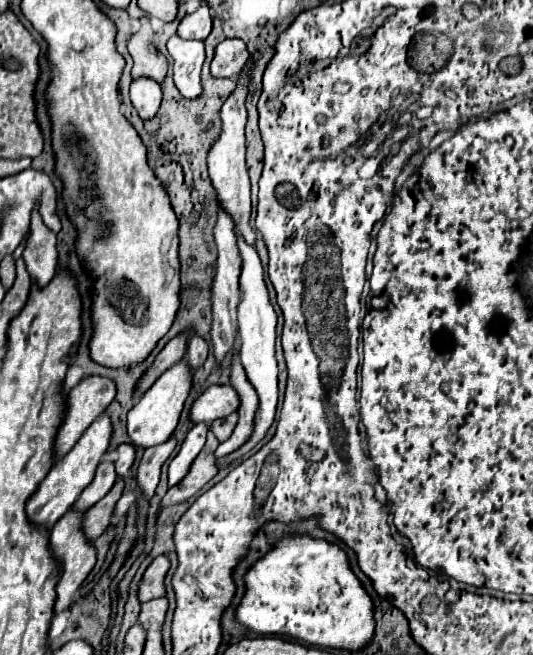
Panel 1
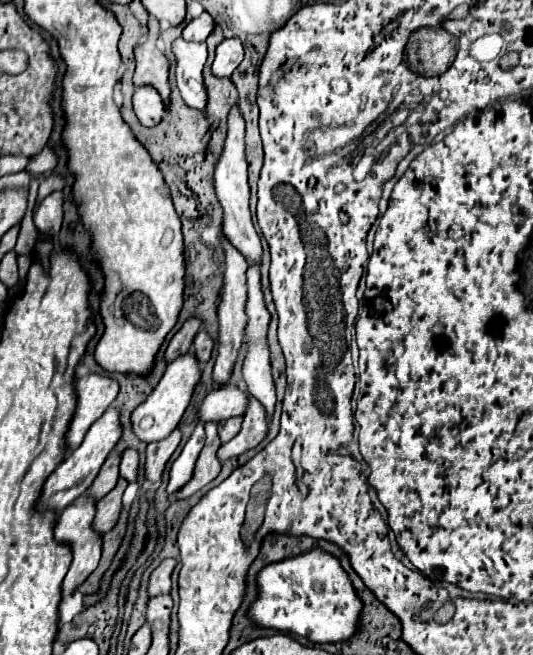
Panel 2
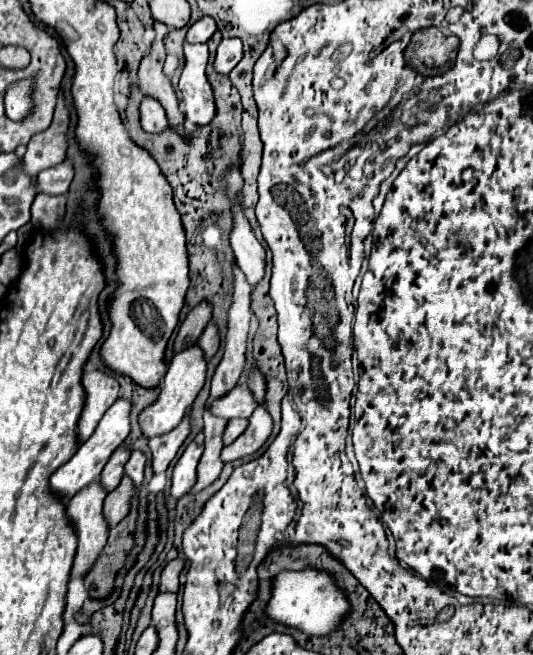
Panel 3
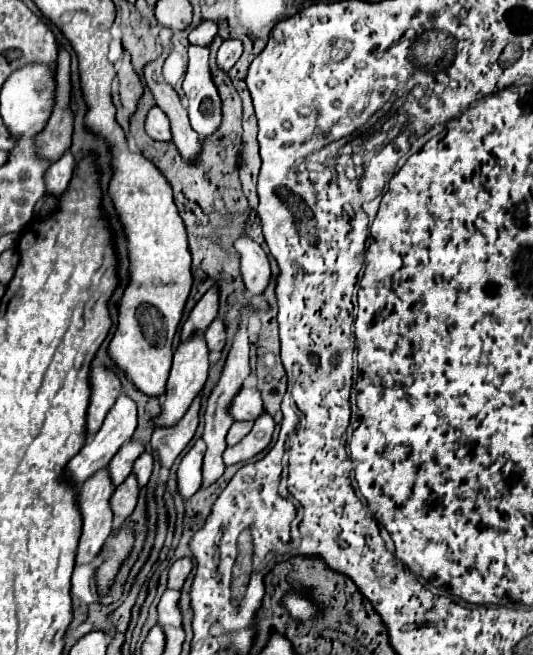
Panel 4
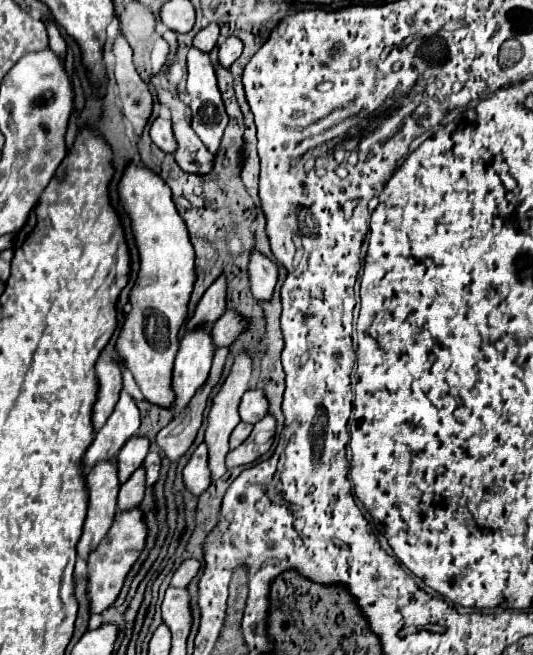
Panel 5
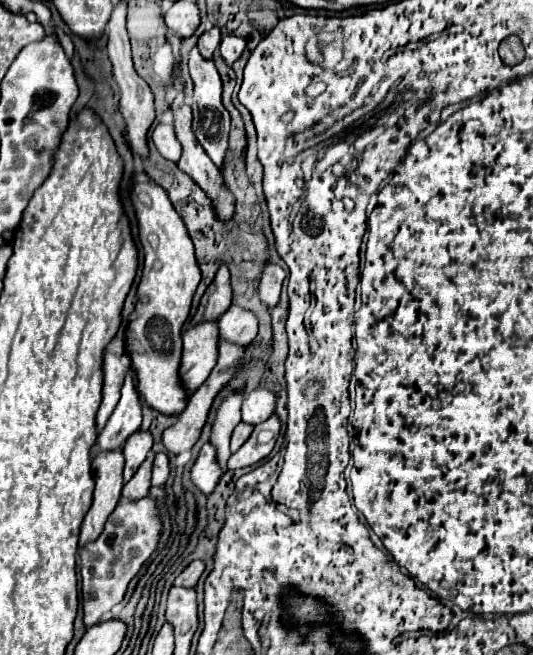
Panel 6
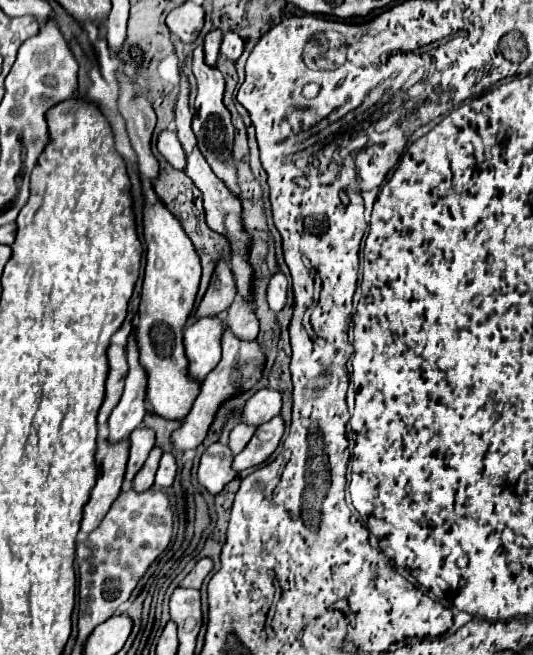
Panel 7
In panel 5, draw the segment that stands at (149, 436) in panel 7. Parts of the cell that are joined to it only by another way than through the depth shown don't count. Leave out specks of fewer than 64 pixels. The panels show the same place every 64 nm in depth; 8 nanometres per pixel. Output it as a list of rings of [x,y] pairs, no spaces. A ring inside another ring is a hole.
[[[132,436],[120,450],[120,454],[116,456],[116,464],[118,464],[118,480],[120,484],[124,484],[130,474],[134,470],[140,468],[144,456],[148,454],[148,438],[140,438],[140,436]]]

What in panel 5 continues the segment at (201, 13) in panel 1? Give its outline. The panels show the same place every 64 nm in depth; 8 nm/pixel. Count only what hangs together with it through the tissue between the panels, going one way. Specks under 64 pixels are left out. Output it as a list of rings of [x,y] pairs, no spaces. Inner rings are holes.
[[[208,24],[206,28],[202,28],[196,36],[194,36],[194,46],[198,48],[198,50],[202,50],[202,52],[210,52],[212,48],[214,48],[214,44],[218,42],[218,34],[220,34],[220,30],[218,30],[218,24]]]

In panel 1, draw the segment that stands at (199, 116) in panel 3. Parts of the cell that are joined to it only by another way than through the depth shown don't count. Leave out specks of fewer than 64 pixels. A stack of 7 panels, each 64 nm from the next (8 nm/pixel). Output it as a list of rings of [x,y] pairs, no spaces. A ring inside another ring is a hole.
[[[170,36],[166,44],[174,60],[174,84],[184,98],[200,96],[200,68],[204,62],[204,42],[182,40],[180,36]]]

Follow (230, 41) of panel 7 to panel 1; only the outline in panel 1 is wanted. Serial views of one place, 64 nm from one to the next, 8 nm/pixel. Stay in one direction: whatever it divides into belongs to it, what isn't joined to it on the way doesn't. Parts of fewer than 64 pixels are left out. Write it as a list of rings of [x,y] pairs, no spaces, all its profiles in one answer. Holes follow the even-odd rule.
[[[224,40],[216,46],[216,54],[212,60],[212,74],[216,78],[232,78],[238,76],[248,60],[248,48],[244,40]]]

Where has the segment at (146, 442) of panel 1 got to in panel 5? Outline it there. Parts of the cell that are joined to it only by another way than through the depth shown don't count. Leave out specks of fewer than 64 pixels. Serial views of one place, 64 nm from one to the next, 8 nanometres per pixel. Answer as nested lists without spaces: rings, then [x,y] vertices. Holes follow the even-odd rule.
[[[194,330],[184,334],[180,350],[176,354],[172,376],[172,390],[176,396],[172,402],[174,414],[180,414],[188,406],[188,400],[196,394],[196,390],[206,382],[212,364],[212,354],[214,344],[210,332]]]

